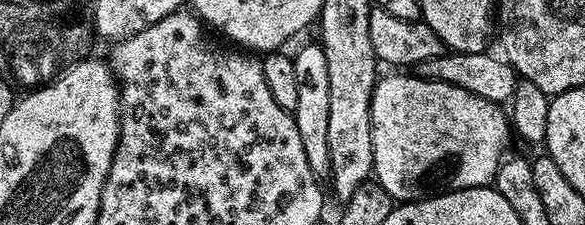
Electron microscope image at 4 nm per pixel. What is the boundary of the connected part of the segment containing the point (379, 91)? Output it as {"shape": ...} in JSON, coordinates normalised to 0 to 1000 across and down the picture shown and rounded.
{"shape":[[[670,320],[636,391],[641,804],[679,902],[699,893],[697,809],[725,809],[730,791],[754,791],[773,836],[836,822],[863,698],[868,578],[872,596],[863,476],[768,364],[696,347],[691,329],[696,324]]]}

